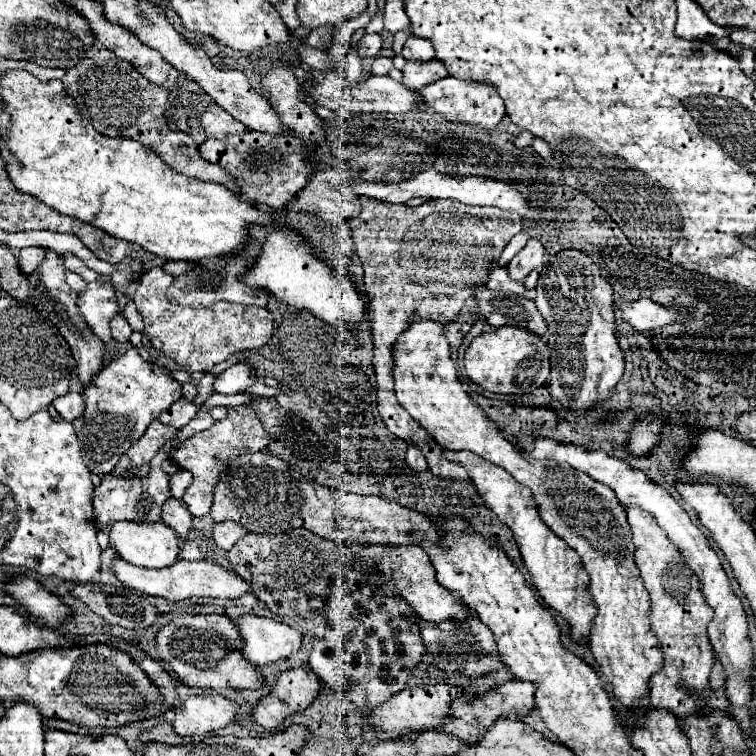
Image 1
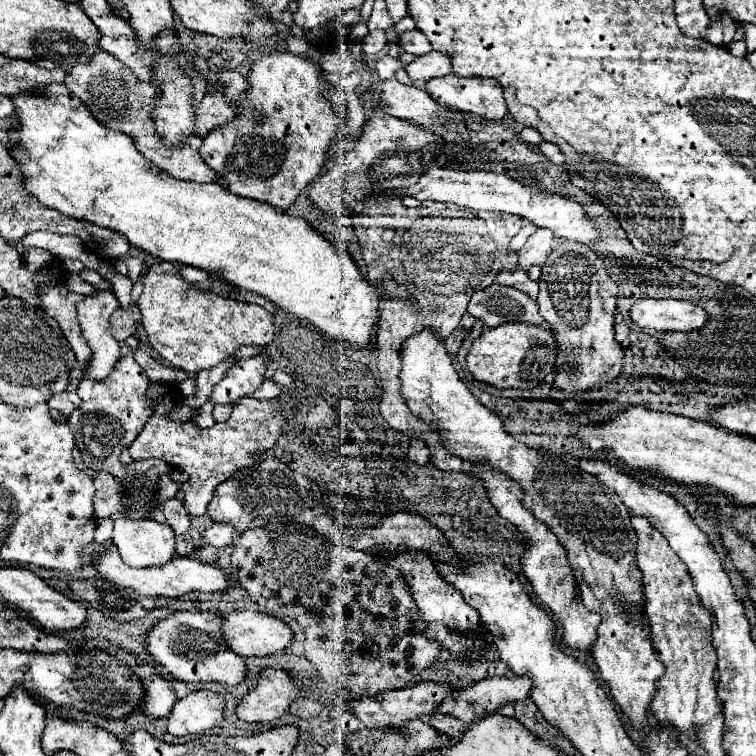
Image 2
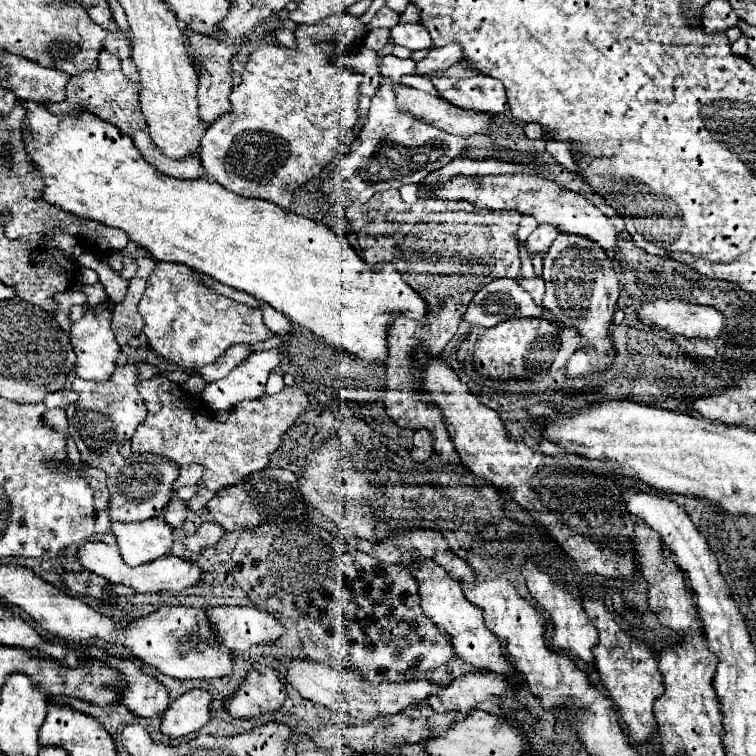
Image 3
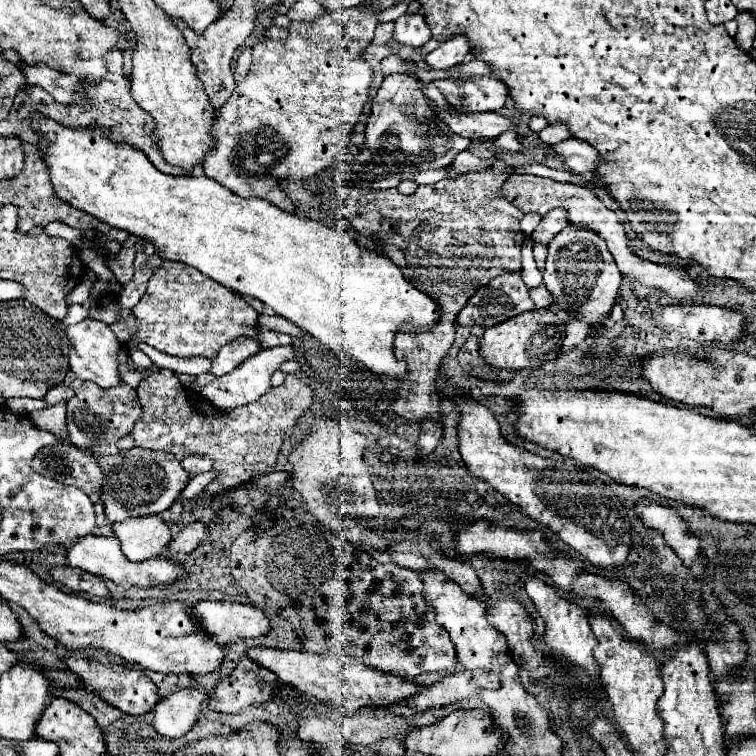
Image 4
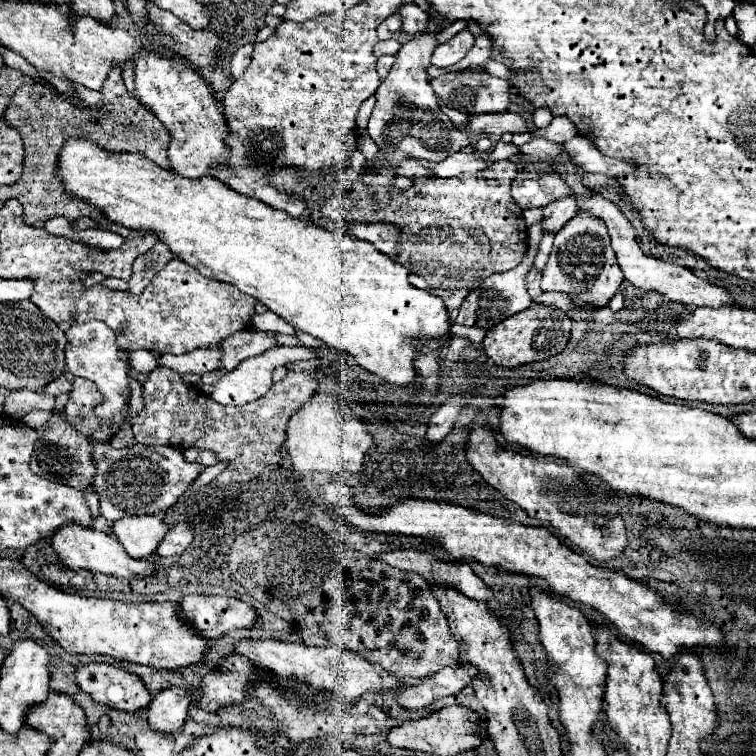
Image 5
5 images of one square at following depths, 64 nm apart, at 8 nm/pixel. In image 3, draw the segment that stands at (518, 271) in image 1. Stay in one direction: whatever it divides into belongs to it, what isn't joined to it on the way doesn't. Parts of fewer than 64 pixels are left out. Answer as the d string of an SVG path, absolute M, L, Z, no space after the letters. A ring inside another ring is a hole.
M542 224L538 226L526 240L526 248L528 248L528 256L534 258L538 254L546 254L550 244L556 240L558 232L556 228L548 228L548 224Z

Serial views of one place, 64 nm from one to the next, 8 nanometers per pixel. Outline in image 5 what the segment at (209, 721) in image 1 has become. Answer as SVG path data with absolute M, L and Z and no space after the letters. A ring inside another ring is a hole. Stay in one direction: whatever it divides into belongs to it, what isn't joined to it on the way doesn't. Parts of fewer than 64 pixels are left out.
M172 686L152 698L148 706L148 722L156 732L180 732L188 720L188 708L194 702L188 688Z

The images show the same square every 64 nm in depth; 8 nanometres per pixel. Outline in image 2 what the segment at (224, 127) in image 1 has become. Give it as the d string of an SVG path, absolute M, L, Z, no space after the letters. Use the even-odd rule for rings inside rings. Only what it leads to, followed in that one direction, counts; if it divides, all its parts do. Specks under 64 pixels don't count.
M216 88L214 92L206 92L196 118L208 132L214 132L216 128L222 128L224 124L230 124L236 118L236 114L224 104L222 90Z

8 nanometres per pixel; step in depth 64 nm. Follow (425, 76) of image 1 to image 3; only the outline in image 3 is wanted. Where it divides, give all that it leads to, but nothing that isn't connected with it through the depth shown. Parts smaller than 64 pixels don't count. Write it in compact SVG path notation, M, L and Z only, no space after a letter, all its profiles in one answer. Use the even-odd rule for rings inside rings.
M448 44L442 48L432 48L424 60L416 62L414 72L420 76L430 76L438 70L448 70L460 60L460 46L458 44Z

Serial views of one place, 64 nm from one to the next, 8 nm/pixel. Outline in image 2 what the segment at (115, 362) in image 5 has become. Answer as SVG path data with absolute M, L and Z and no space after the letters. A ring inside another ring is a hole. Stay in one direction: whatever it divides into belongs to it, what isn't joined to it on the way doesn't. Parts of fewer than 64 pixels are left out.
M96 292L76 304L82 332L94 352L86 378L108 376L120 358L120 344L110 334L110 316L116 308L120 308L120 304L112 292Z

